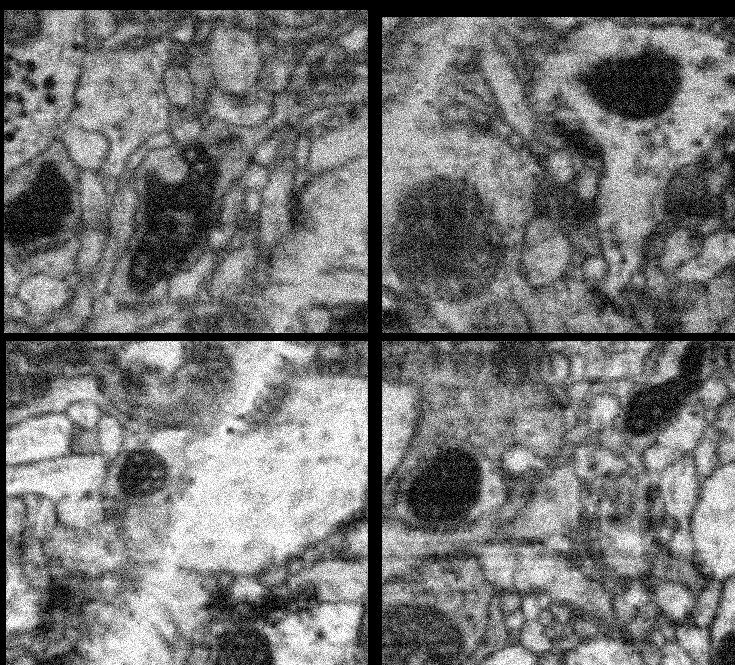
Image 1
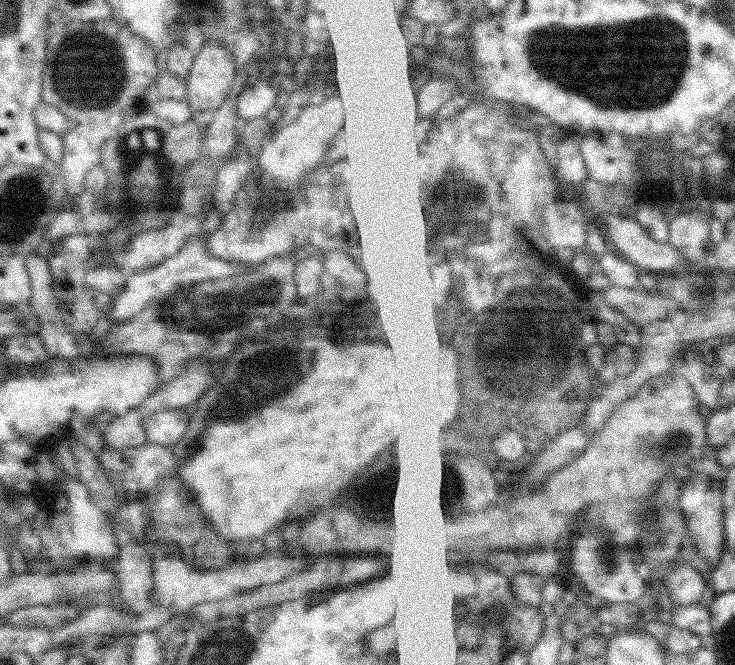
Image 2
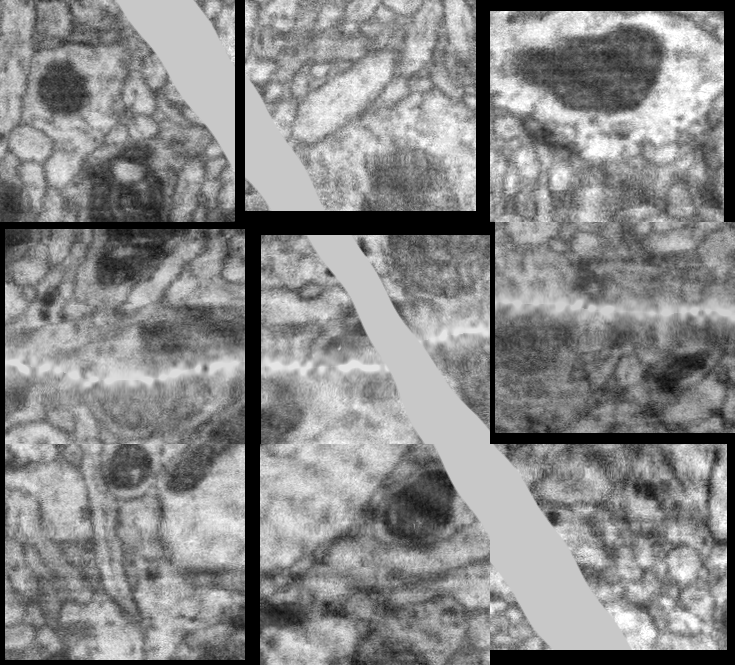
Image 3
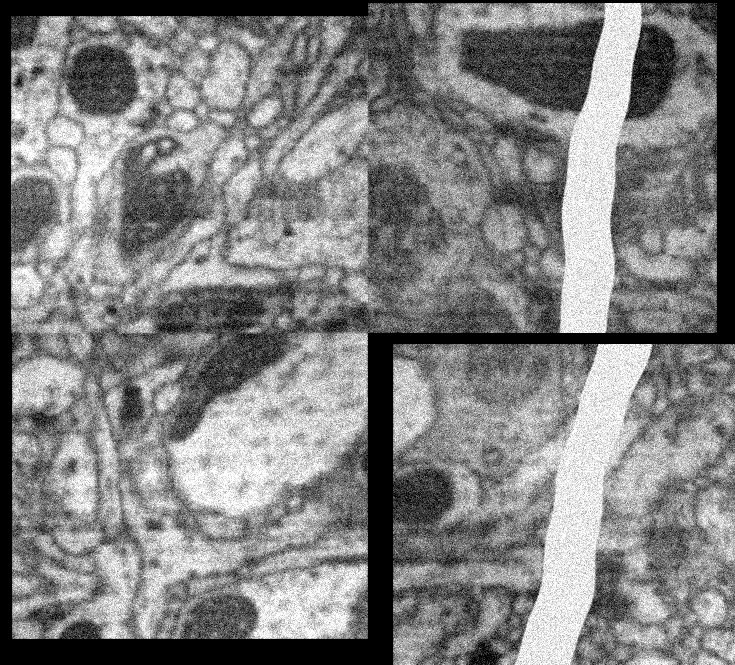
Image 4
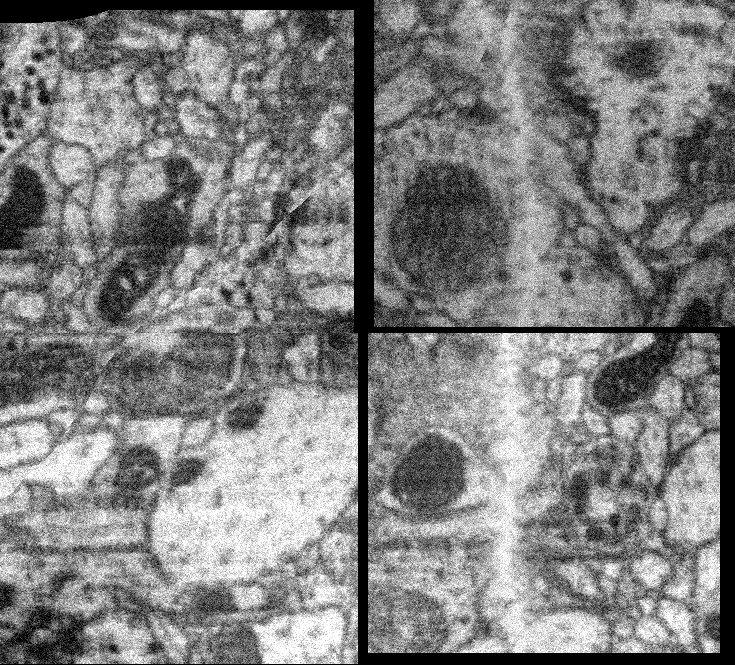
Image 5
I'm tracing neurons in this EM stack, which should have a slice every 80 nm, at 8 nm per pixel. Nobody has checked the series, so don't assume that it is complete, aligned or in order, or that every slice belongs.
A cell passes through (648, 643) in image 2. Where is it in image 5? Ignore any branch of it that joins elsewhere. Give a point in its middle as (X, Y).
(572, 637)

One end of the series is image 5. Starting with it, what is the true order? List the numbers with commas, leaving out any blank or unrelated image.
5, 1, 3, 4, 2

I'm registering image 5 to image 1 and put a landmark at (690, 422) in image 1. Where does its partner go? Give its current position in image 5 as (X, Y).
(666, 388)

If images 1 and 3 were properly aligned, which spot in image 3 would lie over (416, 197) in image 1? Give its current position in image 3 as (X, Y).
(385, 170)

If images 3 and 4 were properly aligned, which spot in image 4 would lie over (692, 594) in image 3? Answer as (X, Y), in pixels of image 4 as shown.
(719, 642)

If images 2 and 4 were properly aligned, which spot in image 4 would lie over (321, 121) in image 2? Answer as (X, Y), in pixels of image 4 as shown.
(338, 130)

